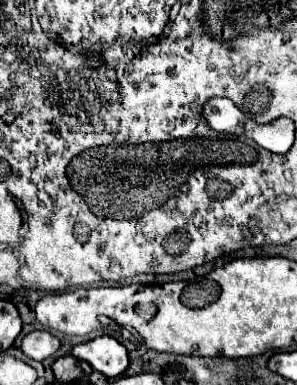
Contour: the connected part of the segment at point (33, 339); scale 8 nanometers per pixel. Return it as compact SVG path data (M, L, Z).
M32 330L24 336L20 348L32 360L46 360L60 348L60 340L46 330Z

